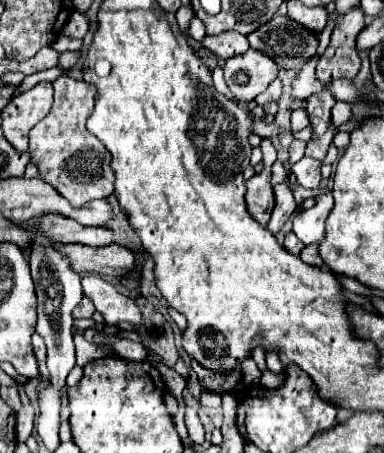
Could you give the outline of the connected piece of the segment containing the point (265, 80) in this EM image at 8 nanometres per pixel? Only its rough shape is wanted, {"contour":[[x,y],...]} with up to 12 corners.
{"contour":[[248,50],[224,64],[238,104],[252,102],[278,76],[262,52]]}

